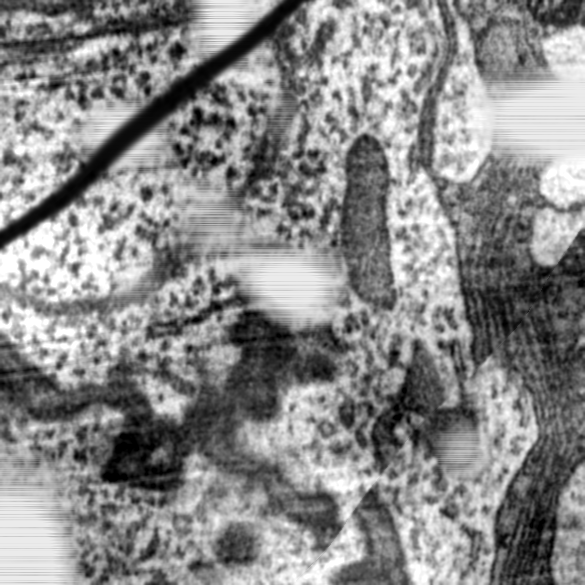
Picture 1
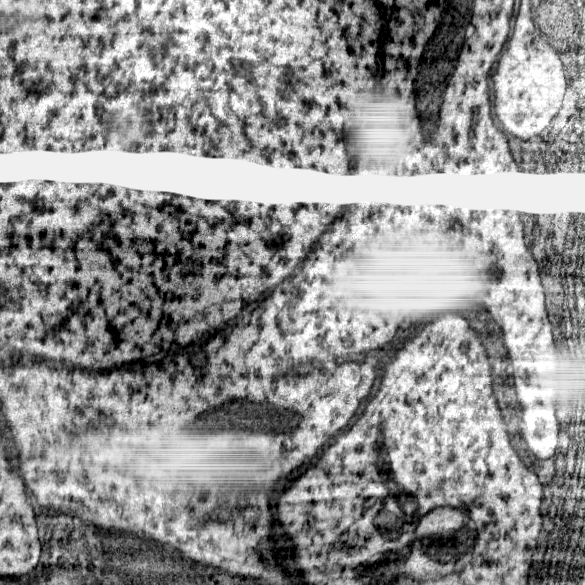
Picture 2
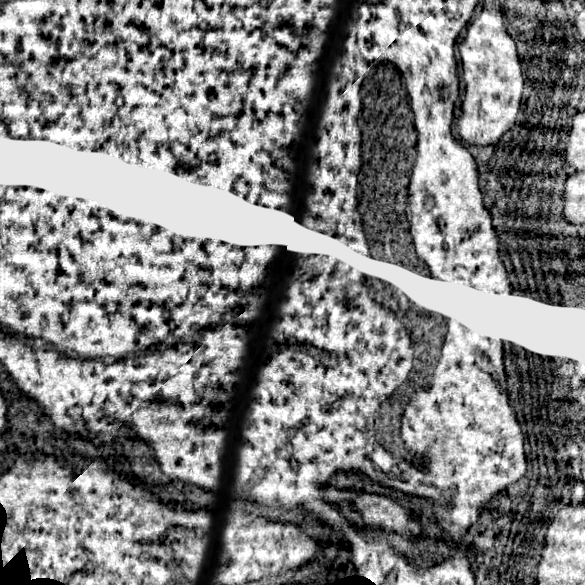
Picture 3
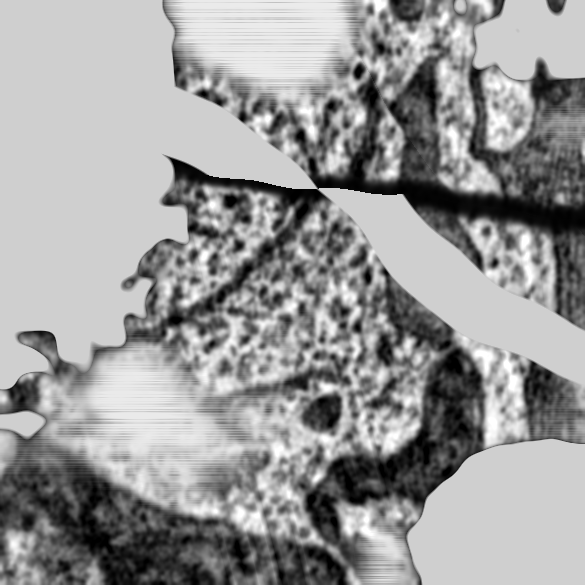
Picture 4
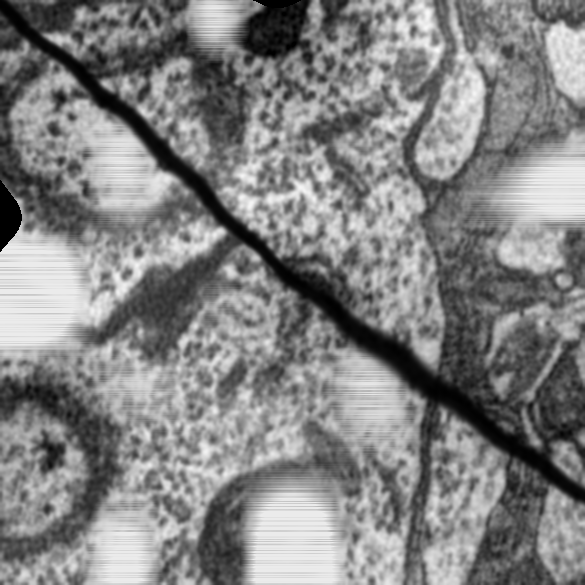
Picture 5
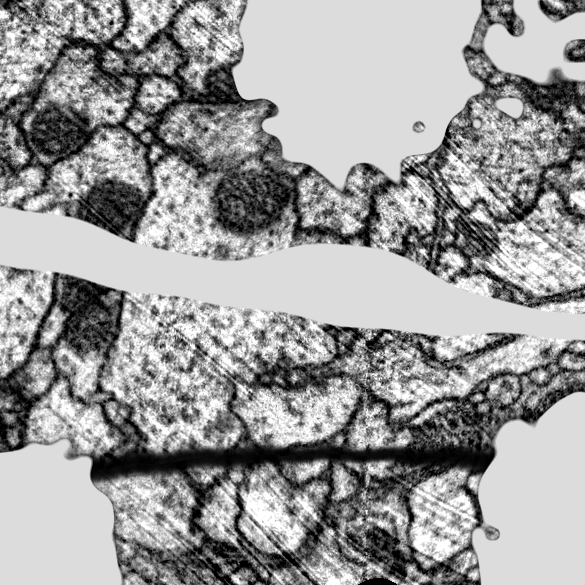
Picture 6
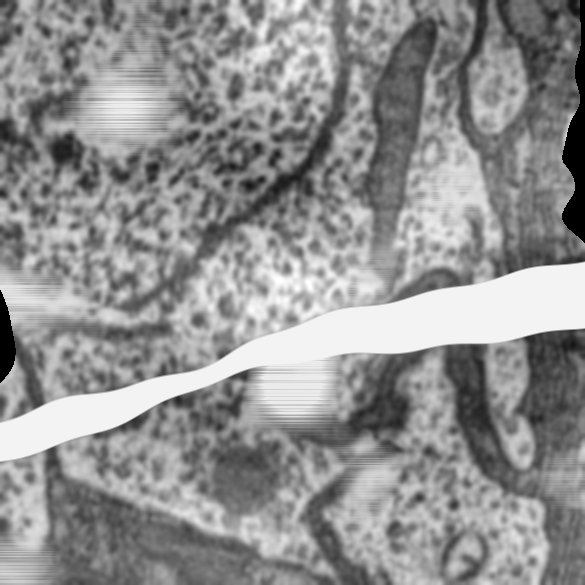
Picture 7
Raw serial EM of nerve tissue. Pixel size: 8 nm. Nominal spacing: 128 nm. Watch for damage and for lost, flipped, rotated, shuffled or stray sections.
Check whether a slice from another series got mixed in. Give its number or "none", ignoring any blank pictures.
6

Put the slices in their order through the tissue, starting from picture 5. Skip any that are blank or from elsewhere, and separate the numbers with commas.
5, 1, 3, 4, 7, 2

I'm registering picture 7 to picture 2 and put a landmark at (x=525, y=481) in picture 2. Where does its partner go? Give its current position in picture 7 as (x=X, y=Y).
(x=510, y=482)

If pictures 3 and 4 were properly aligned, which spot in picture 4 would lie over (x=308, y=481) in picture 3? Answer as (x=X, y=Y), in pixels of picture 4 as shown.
(x=327, y=499)

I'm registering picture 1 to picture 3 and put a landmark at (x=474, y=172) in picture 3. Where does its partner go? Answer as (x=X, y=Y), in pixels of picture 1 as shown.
(x=460, y=204)

